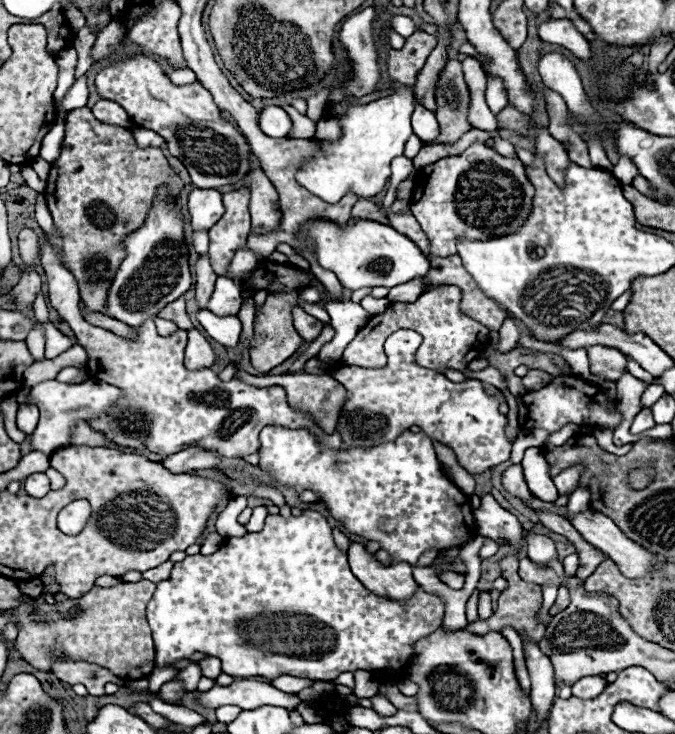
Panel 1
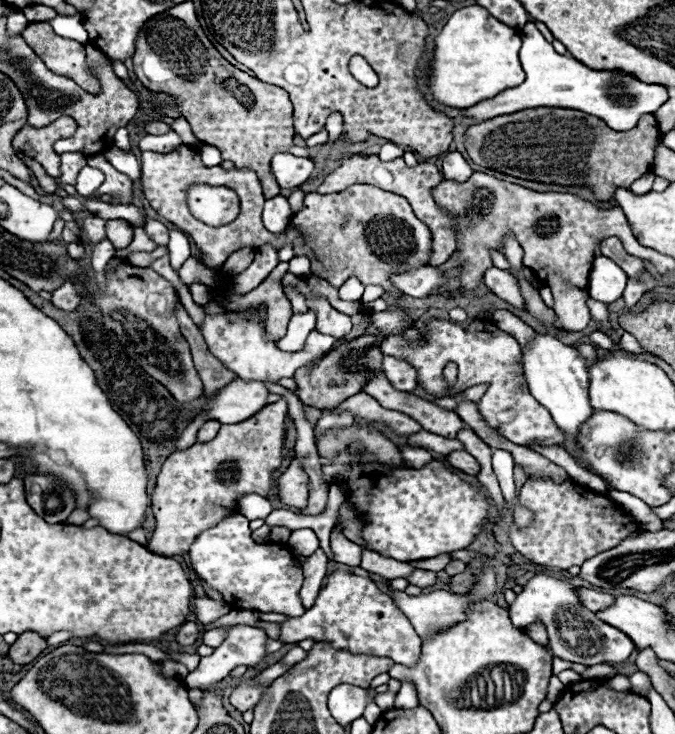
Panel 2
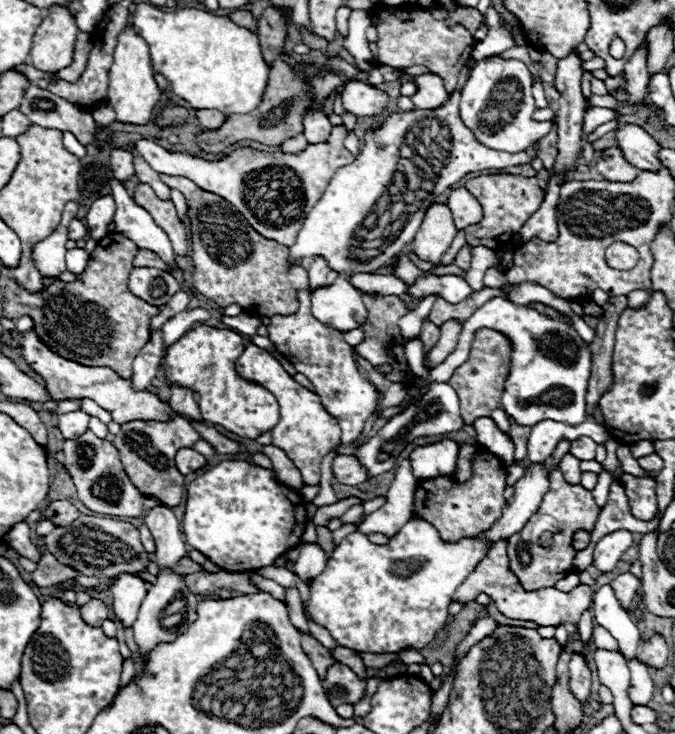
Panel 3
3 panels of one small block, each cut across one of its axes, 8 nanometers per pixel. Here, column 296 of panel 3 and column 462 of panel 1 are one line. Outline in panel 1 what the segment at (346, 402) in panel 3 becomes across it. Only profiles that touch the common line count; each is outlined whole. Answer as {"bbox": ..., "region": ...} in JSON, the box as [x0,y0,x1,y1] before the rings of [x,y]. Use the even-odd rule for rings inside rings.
{"bbox":[342,286,490,374],"region":[[[442,286],[436,290],[426,290],[416,302],[412,304],[390,304],[384,314],[376,314],[370,318],[366,328],[362,328],[356,338],[346,346],[342,360],[346,364],[358,364],[364,368],[382,368],[386,364],[384,354],[384,342],[394,330],[416,330],[424,342],[416,352],[416,362],[420,366],[426,366],[430,370],[438,370],[444,374],[446,368],[452,370],[466,370],[472,360],[476,360],[488,346],[488,334],[490,330],[482,326],[478,320],[464,316],[460,310],[462,292],[456,286]]]}

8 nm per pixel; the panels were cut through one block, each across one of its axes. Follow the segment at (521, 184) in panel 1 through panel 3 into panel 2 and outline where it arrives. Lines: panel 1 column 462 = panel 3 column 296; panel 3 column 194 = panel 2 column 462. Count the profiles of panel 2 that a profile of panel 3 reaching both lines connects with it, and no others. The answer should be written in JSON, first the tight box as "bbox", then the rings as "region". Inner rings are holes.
{"bbox":[442,152,472,182],"region":[[[448,152],[442,162],[442,176],[446,180],[456,180],[456,182],[466,182],[472,176],[472,168],[468,162],[462,158],[460,152]]]}

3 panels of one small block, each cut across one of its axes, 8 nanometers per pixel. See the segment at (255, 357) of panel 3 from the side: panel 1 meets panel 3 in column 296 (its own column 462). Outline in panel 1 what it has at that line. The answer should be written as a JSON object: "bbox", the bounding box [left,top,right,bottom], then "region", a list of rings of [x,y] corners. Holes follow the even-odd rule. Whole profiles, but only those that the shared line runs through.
{"bbox":[326,330,512,474],"region":[[[398,330],[390,335],[384,344],[388,362],[378,370],[342,362],[326,364],[326,368],[334,370],[332,378],[348,392],[336,426],[342,438],[342,448],[352,448],[356,440],[384,444],[396,440],[398,434],[410,426],[418,426],[426,436],[448,446],[468,474],[482,474],[484,470],[506,462],[512,442],[506,434],[508,418],[498,412],[498,398],[488,396],[480,380],[456,384],[444,374],[418,366],[414,362],[414,350],[418,348],[416,336],[414,330]]]}

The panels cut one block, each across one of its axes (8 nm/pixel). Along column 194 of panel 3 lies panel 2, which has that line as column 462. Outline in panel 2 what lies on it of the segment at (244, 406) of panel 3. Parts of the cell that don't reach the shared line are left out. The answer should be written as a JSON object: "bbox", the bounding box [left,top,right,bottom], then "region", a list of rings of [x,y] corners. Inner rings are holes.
{"bbox":[362,310,566,448],"region":[[[362,310],[364,320],[376,330],[380,336],[378,348],[384,356],[394,356],[398,360],[408,362],[416,370],[418,386],[424,388],[428,394],[436,398],[450,396],[448,384],[442,378],[442,370],[448,362],[458,364],[458,380],[452,386],[452,392],[462,392],[466,388],[486,384],[486,394],[476,402],[482,418],[486,424],[490,424],[500,436],[506,440],[518,444],[518,446],[530,446],[530,444],[542,444],[542,446],[560,446],[566,448],[562,430],[554,424],[550,412],[542,408],[534,400],[534,396],[528,392],[524,370],[522,370],[522,354],[520,344],[516,338],[508,336],[506,332],[498,330],[490,320],[474,320],[468,326],[452,324],[450,320],[432,318],[424,322],[424,328],[420,330],[420,338],[416,340],[404,340],[404,332],[410,328],[418,328],[416,320],[406,310],[384,310],[384,312],[372,312]]]}

